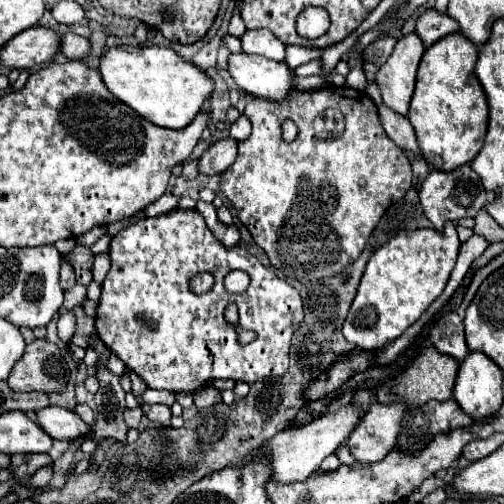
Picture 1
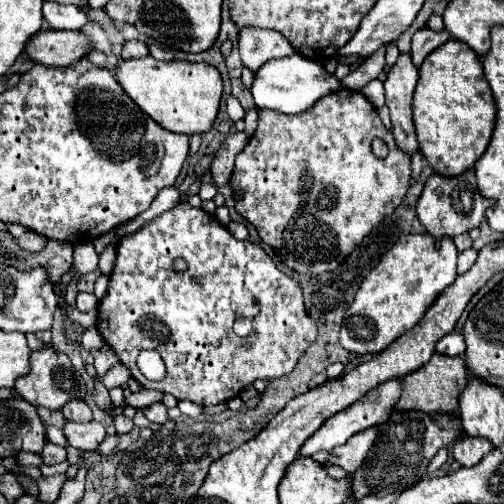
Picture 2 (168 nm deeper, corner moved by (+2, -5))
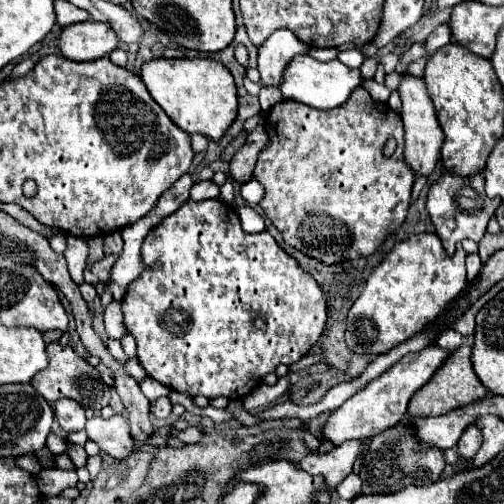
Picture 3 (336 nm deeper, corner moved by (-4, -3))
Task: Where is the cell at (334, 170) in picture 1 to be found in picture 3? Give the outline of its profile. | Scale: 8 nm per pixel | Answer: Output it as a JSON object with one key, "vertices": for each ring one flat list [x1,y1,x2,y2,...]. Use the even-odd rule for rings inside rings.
{"vertices":[[358,87,358,91,354,91,342,107,334,107,334,111,314,111,314,107,306,107,304,103,280,101,270,109,264,127,270,145,258,157,254,179,258,179,266,191,260,207,288,245,332,265,372,255,384,239,404,223,416,177,402,155,402,119,388,103,374,101,364,87],[390,137,398,141,398,147,392,157,384,157,382,149]]}

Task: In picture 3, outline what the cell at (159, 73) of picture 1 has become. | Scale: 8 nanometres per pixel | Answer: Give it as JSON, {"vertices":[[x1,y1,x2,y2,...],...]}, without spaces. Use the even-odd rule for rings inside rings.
{"vertices":[[166,57,152,59,150,63,146,63,142,67,142,81,148,87,154,101,174,121,174,125,178,125,182,131,186,131,190,135,200,133,200,135,206,135,208,139,218,141,226,133,226,129,232,125,232,121,236,119,238,91,236,91,230,71,220,61,214,61,214,59,166,59]]}

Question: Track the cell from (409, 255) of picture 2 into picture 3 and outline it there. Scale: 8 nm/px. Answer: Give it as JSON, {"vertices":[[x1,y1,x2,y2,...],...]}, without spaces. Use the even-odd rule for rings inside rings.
{"vertices":[[418,233,418,235,412,235,406,241,398,243,384,257,384,261,378,267,374,267,374,271,370,273,370,277,366,281,364,291,350,307,350,313,346,319,346,345,354,353,380,355,380,353,388,353,392,347,396,347,396,345,404,343,406,339,414,337,416,333,420,333,428,323,438,319,438,315,442,315,448,309,448,305,466,287,468,279,466,279,464,259,466,259,466,253,464,253,462,245,456,247,454,255,448,255,442,247,442,241,434,233]]}

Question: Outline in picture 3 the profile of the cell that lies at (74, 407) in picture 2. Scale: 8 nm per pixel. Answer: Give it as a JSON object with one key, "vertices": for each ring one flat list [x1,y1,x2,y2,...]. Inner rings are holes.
{"vertices":[[60,399,58,403,54,403,54,417,66,433,82,431,86,425,84,409,76,401,70,401,70,399]]}

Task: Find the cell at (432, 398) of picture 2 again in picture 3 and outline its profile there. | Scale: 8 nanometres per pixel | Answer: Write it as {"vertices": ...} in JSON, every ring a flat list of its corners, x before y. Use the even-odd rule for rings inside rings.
{"vertices":[[472,337,464,339,464,343,446,359,442,369,438,369,434,373,434,377,412,395,412,399,408,403,410,415,444,415,456,407,462,407,466,403,488,397,488,389,480,383,480,379,476,377,476,373,472,369,472,359,470,359,472,353,470,351,472,351]]}

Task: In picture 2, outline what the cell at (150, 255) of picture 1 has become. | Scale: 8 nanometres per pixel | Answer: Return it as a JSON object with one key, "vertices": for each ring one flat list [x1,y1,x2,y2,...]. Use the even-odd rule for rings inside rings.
{"vertices":[[178,203,174,209,162,213,160,217,156,217,156,219,152,219,152,221,148,221,148,223,146,223,142,229,138,229,136,233,126,235,126,237,120,239,120,243,118,243,118,247,116,247,116,265,114,265,114,271,112,271,110,281,108,281,106,297,98,303,98,321,96,321,96,325,108,325,108,327,96,327,96,329,98,329,100,335,104,337,104,343,112,347,112,351,118,355,118,359,130,369,132,377,134,377,144,389,154,389,154,391,170,393,170,395,174,395,178,401,180,401,180,399,188,399,188,401,192,401,192,403,196,403,196,405,200,405,200,407,226,403,228,399,240,395,240,391,242,391,246,385,250,385,252,381,256,381,256,379,270,379,270,381,272,381,272,379,286,377,286,375,294,369,294,365,296,365,298,357,304,353,304,349,316,339,316,323,314,323,314,321,308,317,308,313,306,313,304,297,302,297,300,285,298,285,292,277,288,277,286,273,282,273,282,271,274,265,274,261,264,253,264,249,262,249,260,245,254,245,254,243,250,243,250,241,238,241,238,239,234,239,234,237,228,233,228,229,218,223,218,219,216,219,214,215,206,213,204,209,192,207,190,203],[178,259,186,261,186,269,184,269,184,271,176,271,176,269,174,269,174,263,176,263],[240,317,244,317,244,319,248,319,248,321,252,323,252,333,248,333,248,335,238,335,238,333,234,331,234,325,236,325,236,321,238,321],[144,349,156,349,156,351,160,353,160,357,162,357,162,361,164,361,164,365,166,365,166,377,164,377,162,381,148,381,148,379,138,371,138,367,136,367,136,357,138,357,138,353,144,351]]}

